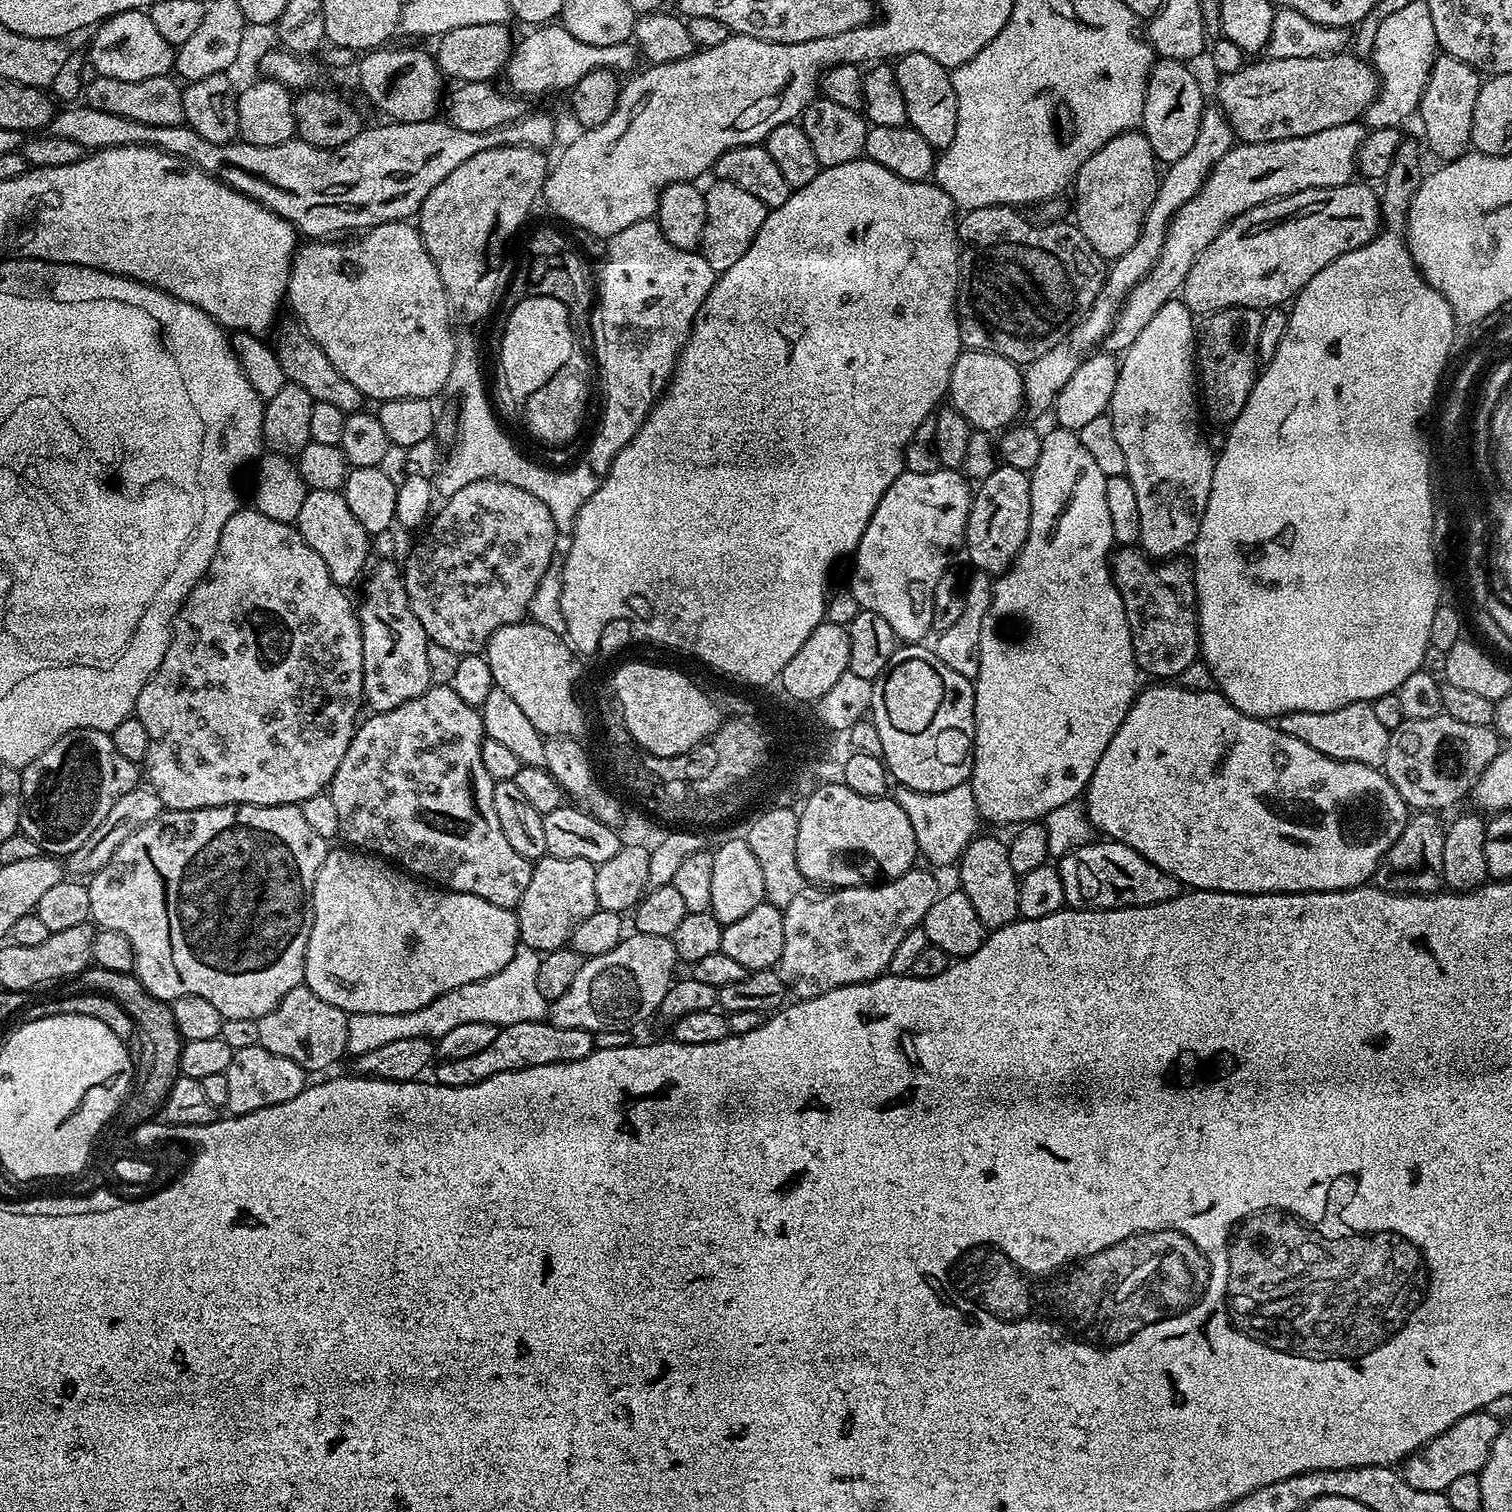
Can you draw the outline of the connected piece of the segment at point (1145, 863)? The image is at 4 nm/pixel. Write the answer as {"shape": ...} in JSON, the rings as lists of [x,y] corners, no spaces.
{"shape":[[[1096,838],[1090,844],[1080,844],[1059,857],[1058,867],[1064,902],[1072,910],[1154,906],[1158,902],[1170,902],[1170,898],[1179,896],[1182,891],[1176,877],[1166,874],[1166,870],[1158,870],[1154,862],[1142,858],[1142,854],[1130,846],[1107,838]]]}

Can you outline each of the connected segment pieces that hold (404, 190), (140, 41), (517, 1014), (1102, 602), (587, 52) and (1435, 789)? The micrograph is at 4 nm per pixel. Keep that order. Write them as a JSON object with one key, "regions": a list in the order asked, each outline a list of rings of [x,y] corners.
{"regions":[[[[64,106],[53,116],[52,121],[47,126],[47,131],[51,135],[58,138],[70,138],[70,142],[78,142],[78,146],[82,146],[86,150],[95,150],[98,148],[113,148],[114,146],[134,146],[135,144],[145,144],[151,148],[161,148],[164,152],[169,152],[175,156],[180,156],[189,164],[196,165],[206,174],[213,176],[215,180],[220,180],[224,184],[229,184],[234,190],[238,190],[242,194],[249,196],[251,200],[257,200],[262,206],[266,206],[274,214],[281,216],[283,220],[289,220],[296,227],[297,233],[304,238],[328,238],[331,232],[348,232],[351,228],[360,228],[359,230],[367,230],[376,228],[379,224],[389,224],[395,220],[407,221],[409,218],[415,217],[420,211],[422,202],[426,198],[426,194],[430,194],[430,190],[434,190],[434,186],[438,186],[438,182],[442,182],[442,178],[446,178],[446,174],[450,174],[454,170],[458,170],[458,166],[462,166],[462,162],[466,162],[466,158],[474,158],[474,154],[478,154],[482,150],[490,150],[491,148],[501,148],[503,144],[510,146],[530,146],[531,148],[539,148],[548,150],[552,144],[552,139],[556,136],[556,124],[552,121],[552,116],[548,112],[532,112],[525,111],[524,115],[519,116],[516,120],[511,120],[509,124],[502,125],[501,128],[495,128],[489,132],[471,132],[470,130],[458,130],[458,126],[448,123],[444,118],[433,118],[426,122],[406,122],[398,124],[395,122],[383,122],[377,128],[365,127],[350,142],[346,142],[346,146],[338,146],[337,148],[315,148],[310,146],[304,140],[293,138],[282,142],[278,146],[254,146],[243,142],[233,142],[230,144],[215,144],[214,142],[206,142],[206,138],[202,138],[194,129],[179,124],[178,126],[150,126],[146,122],[134,122],[130,118],[124,118],[122,114],[106,114],[106,110],[94,110],[87,106],[79,106],[80,108],[72,108],[76,106]]],[[[147,11],[120,12],[117,16],[111,16],[108,20],[103,21],[92,34],[92,45],[86,48],[86,56],[94,66],[94,70],[98,70],[100,76],[118,78],[121,82],[142,82],[142,78],[167,76],[173,71],[174,45],[166,42],[166,38],[162,38],[162,34],[158,34],[154,22],[150,22]]],[[[517,946],[514,958],[510,958],[510,962],[506,962],[498,974],[490,974],[490,978],[467,984],[458,990],[450,990],[434,998],[434,1002],[422,1006],[422,1010],[406,1014],[351,1013],[346,1026],[347,1055],[355,1058],[370,1054],[370,1050],[378,1050],[401,1038],[426,1038],[435,1042],[465,1022],[490,1022],[505,1028],[514,1022],[543,1021],[549,1015],[550,1001],[542,998],[538,990],[540,957],[541,953],[535,952],[533,948]]],[[[1052,426],[1049,432],[1043,433],[1043,437],[1042,452],[1038,454],[1038,462],[1032,467],[1030,473],[1032,477],[1030,530],[1026,534],[1026,542],[1022,546],[1022,550],[1016,556],[1016,561],[1009,566],[1006,572],[999,573],[995,577],[990,610],[982,622],[980,665],[974,681],[976,737],[972,743],[970,783],[979,815],[985,821],[988,819],[992,824],[1019,826],[1029,822],[1040,822],[1050,814],[1050,810],[1058,810],[1058,806],[1073,803],[1087,789],[1090,778],[1102,758],[1102,753],[1106,751],[1106,746],[1110,746],[1118,726],[1122,726],[1138,691],[1138,685],[1136,685],[1138,669],[1134,646],[1132,645],[1130,622],[1126,618],[1126,606],[1118,594],[1116,585],[1112,583],[1110,553],[1114,548],[1114,530],[1110,530],[1110,513],[1106,507],[1108,477],[1104,476],[1101,470],[1098,470],[1094,458],[1090,458],[1086,446],[1082,446],[1077,433],[1059,426]]],[[[549,22],[533,27],[521,40],[519,37],[515,41],[512,56],[508,59],[502,76],[503,79],[508,79],[509,86],[513,88],[509,89],[513,93],[529,98],[528,96],[540,96],[543,92],[556,92],[559,88],[570,90],[578,82],[578,78],[582,78],[583,75],[595,68],[610,68],[617,74],[625,74],[624,72],[628,71],[631,73],[637,67],[637,65],[635,66],[636,60],[638,61],[638,52],[631,43],[619,44],[618,46],[590,46],[587,42],[578,42],[578,38],[574,38],[574,34],[570,34],[570,30],[566,30],[563,24]]],[[[1447,714],[1417,720],[1405,718],[1402,726],[1389,731],[1382,771],[1409,809],[1440,810],[1436,808],[1448,808],[1451,804],[1458,803],[1467,792],[1469,795],[1475,789],[1476,780],[1486,770],[1486,766],[1490,766],[1490,762],[1494,762],[1494,758],[1501,751],[1502,741],[1497,736],[1495,727],[1458,722],[1458,718]]]]}

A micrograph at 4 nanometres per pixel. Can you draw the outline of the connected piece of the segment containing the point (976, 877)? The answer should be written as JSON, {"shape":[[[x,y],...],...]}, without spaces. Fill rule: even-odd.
{"shape":[[[977,835],[961,853],[958,861],[960,868],[959,887],[970,898],[974,911],[984,923],[985,929],[1001,928],[1012,923],[1020,916],[1018,906],[1018,878],[1010,866],[1008,845],[996,836]]]}

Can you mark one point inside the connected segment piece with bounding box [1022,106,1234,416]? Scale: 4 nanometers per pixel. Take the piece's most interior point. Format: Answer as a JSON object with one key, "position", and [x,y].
{"position":[1043,379]}

